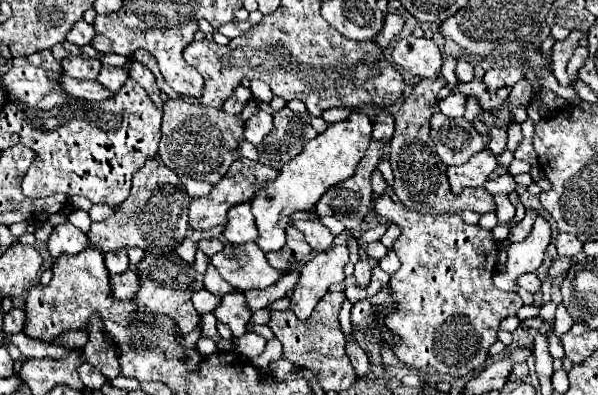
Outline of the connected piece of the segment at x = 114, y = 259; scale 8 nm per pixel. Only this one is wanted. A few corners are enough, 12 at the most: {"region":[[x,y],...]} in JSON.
{"region":[[128,251],[106,253],[104,263],[110,273],[128,269]]}

